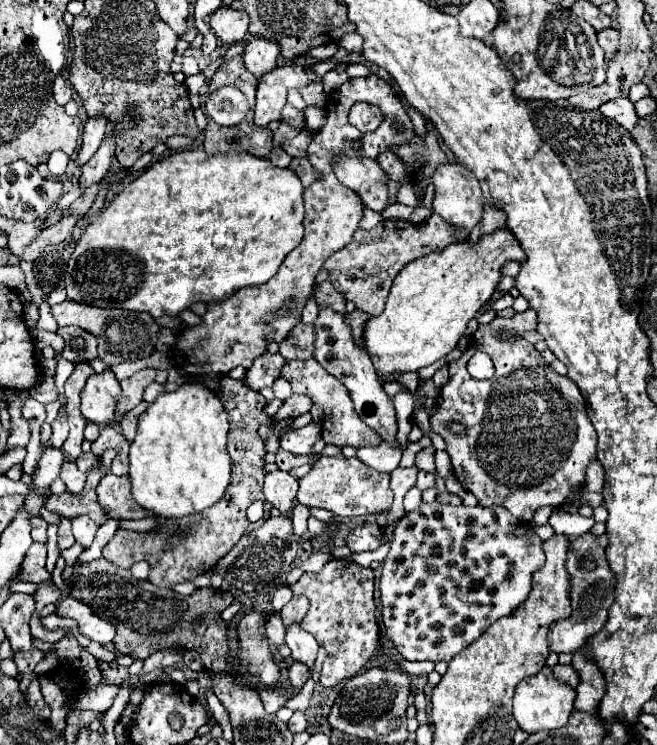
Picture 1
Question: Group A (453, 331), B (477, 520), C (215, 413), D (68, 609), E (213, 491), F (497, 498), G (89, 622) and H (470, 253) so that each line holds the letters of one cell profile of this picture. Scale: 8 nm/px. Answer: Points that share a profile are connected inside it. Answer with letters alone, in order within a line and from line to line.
A H
B
C E
D G
F

